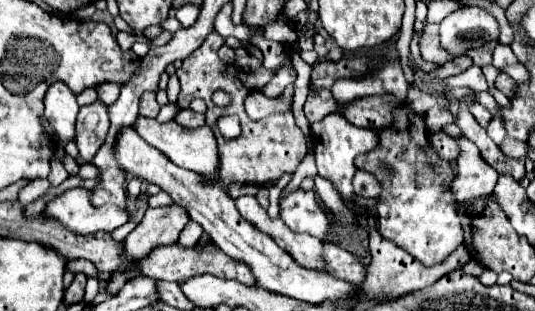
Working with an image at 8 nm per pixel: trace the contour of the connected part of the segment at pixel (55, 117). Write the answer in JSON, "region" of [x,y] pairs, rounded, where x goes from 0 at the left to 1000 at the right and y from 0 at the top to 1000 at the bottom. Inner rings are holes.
{"region":[[[105,260],[90,280],[82,312],[82,370],[97,395],[101,421],[112,441],[112,466],[138,447],[138,395],[150,338],[142,331],[142,305],[123,280],[123,267]]]}

